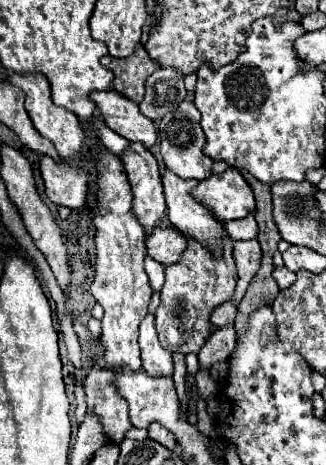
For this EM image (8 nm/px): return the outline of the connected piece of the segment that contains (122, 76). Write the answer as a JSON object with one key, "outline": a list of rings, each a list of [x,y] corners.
{"outline":[[[141,44],[127,58],[113,58],[107,54],[103,56],[101,62],[115,74],[113,88],[119,94],[135,100],[137,104],[143,100],[147,76],[151,76],[157,68],[161,68],[159,64],[155,64],[155,60],[149,58],[147,50]]]}

